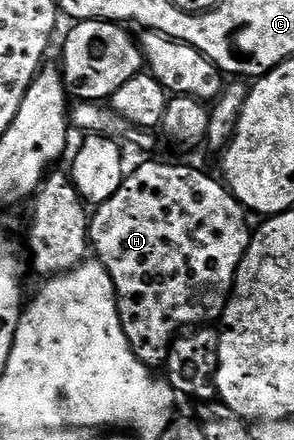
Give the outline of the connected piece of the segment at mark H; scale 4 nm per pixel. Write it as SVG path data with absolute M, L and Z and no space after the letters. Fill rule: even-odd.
M149 160L146 164L139 165L134 172L132 169L119 186L119 190L115 190L115 194L111 198L107 198L107 202L96 205L89 221L89 243L96 259L101 261L107 274L111 274L111 282L115 286L117 295L119 322L123 322L123 334L127 334L127 342L131 346L131 350L146 366L154 370L160 369L160 364L162 367L168 361L169 347L172 346L179 334L186 330L196 329L198 326L209 326L220 321L227 302L233 294L233 283L237 277L239 262L251 239L248 218L250 219L246 208L237 201L218 177L216 180L215 177L208 176L207 173L200 172L197 168L188 168L185 164L160 164L157 160Z

